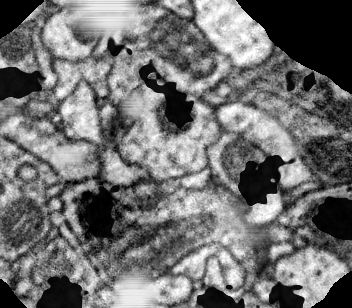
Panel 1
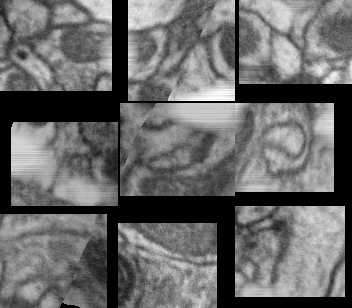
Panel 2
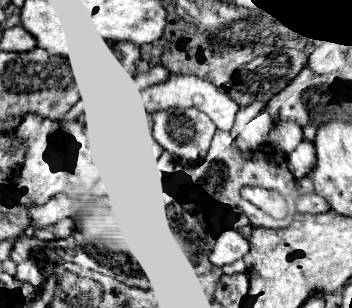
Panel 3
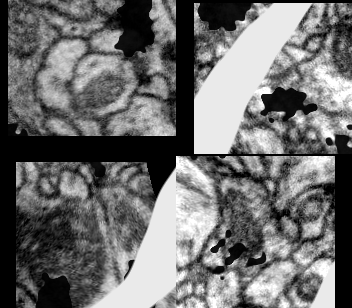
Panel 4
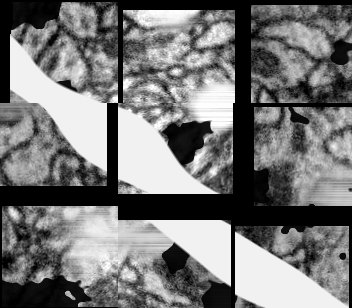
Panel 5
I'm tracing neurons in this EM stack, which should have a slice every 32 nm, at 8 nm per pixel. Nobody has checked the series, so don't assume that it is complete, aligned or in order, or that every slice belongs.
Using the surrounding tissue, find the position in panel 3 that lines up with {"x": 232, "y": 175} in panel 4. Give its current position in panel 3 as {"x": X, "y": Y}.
{"x": 138, "y": 68}

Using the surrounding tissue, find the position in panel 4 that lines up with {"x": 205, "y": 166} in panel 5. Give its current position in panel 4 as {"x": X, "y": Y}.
{"x": 21, "y": 286}

